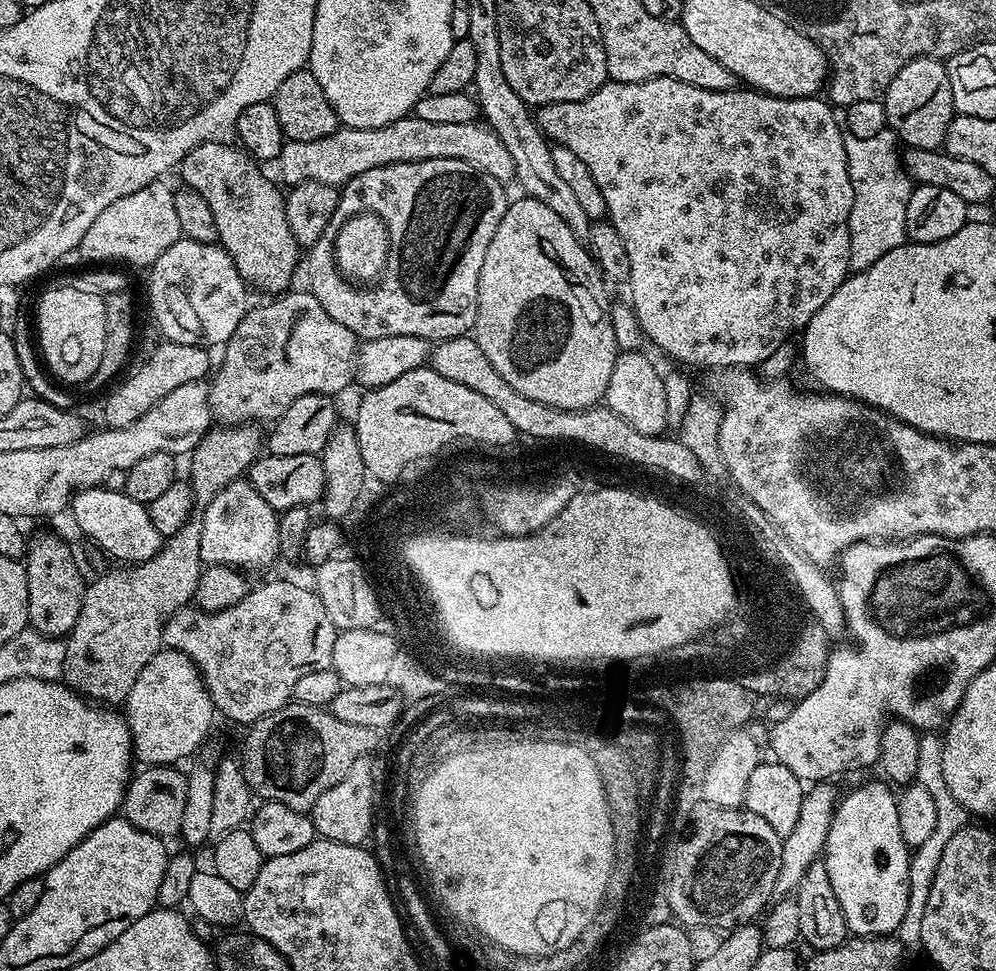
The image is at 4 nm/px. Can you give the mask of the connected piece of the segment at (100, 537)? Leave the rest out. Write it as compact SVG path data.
M103 486L83 488L73 496L71 512L81 534L89 536L98 547L113 556L116 562L123 562L128 566L141 564L154 558L154 554L158 554L162 546L162 537L158 530L154 530L154 522L150 522L147 507L123 491L115 492Z

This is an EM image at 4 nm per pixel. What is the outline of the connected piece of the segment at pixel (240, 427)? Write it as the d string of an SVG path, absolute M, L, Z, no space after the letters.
M255 423L216 426L196 443L190 453L192 469L189 470L187 479L192 485L192 493L197 505L209 504L218 494L218 490L222 490L230 482L241 479L251 469L266 444L262 432L260 436L256 428L259 427Z

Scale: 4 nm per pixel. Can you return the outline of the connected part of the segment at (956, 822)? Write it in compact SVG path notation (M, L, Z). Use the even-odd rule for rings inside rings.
M928 730L921 735L918 742L918 770L915 783L921 784L934 798L936 820L934 834L922 842L908 857L908 901L906 914L902 914L902 922L895 930L895 937L904 947L905 953L921 951L922 918L926 915L926 898L930 898L930 886L934 886L934 874L938 874L938 862L942 862L942 850L946 850L946 842L958 834L969 823L969 813L957 802L954 794L950 794L950 786L946 786L946 778L942 775L943 739L935 731Z

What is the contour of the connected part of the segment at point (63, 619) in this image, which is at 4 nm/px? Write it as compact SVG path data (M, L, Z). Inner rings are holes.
M32 536L28 542L28 555L23 561L28 587L28 623L34 631L42 635L57 638L67 637L72 631L74 622L78 622L78 614L82 610L82 598L86 587L86 579L80 573L76 560L72 557L72 548L60 536Z

